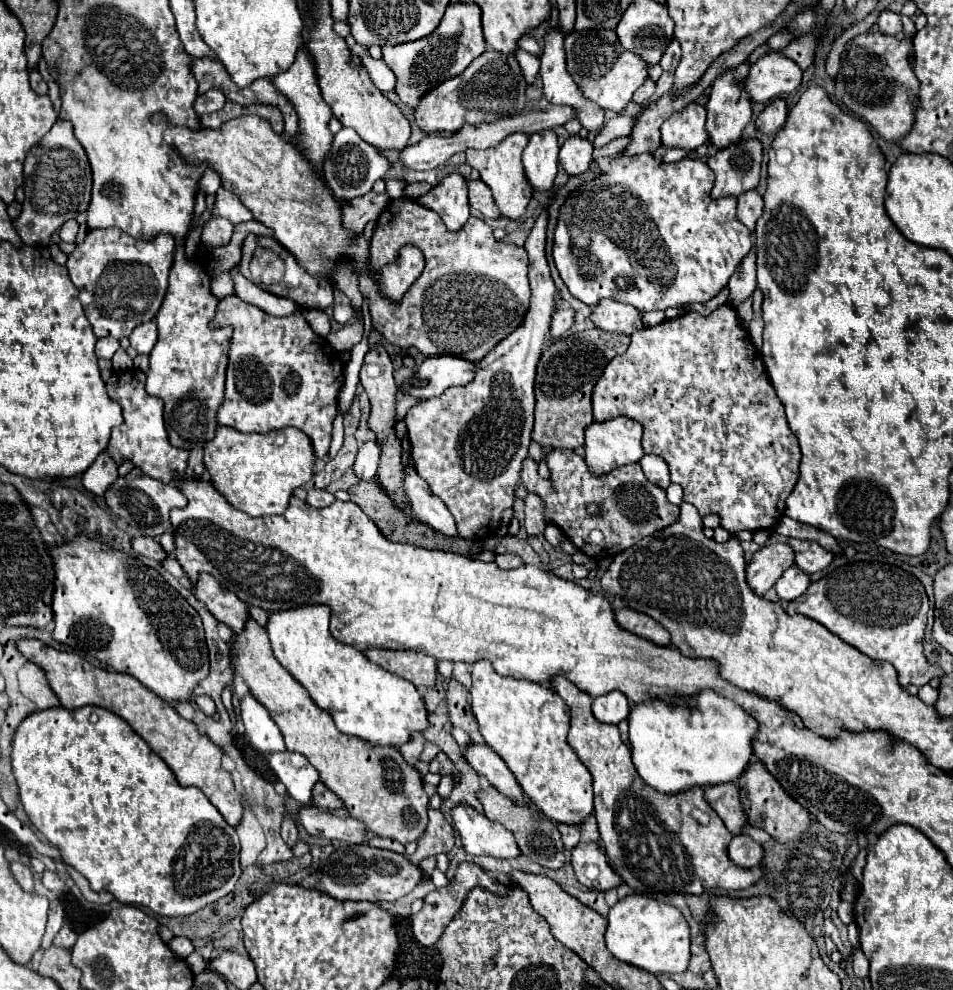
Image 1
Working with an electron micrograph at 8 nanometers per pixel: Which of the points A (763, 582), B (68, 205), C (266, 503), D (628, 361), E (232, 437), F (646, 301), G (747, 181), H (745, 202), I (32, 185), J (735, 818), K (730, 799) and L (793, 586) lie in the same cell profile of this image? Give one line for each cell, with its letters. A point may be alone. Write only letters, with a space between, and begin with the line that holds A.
A
B I
C E
D
F
G
H
J K
L

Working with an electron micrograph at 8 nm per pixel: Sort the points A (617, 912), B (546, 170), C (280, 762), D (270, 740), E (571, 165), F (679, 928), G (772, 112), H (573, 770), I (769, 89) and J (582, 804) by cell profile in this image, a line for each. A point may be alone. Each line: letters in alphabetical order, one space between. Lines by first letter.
A F
B
C
D
E
G
H J
I

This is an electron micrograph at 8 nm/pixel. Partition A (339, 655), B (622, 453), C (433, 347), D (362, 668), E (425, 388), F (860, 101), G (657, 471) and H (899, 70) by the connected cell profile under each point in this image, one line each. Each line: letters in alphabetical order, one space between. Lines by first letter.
A D
B
C
E
F H
G

